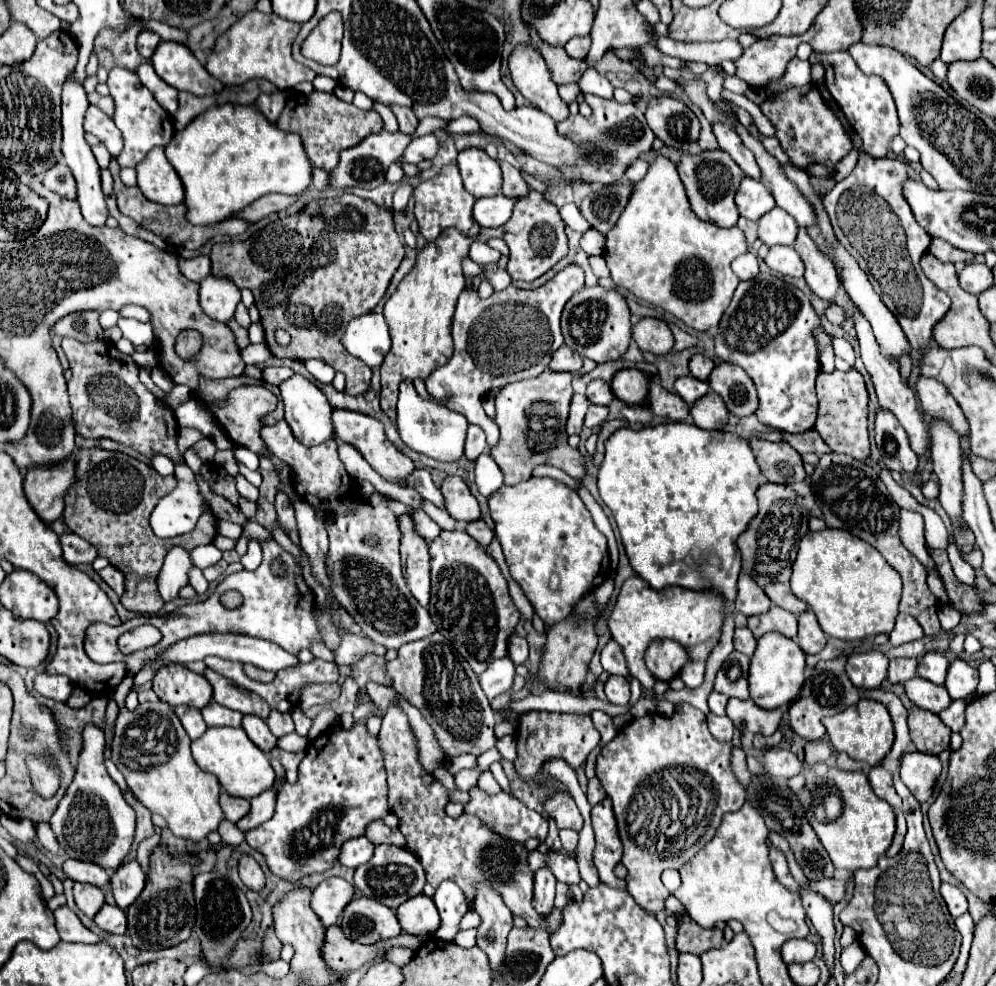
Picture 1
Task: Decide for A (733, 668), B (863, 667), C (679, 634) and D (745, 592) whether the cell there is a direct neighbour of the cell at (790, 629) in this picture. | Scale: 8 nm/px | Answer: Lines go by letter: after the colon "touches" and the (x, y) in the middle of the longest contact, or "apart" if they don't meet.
A: apart
B: apart
C: apart
D: touches (761, 613)

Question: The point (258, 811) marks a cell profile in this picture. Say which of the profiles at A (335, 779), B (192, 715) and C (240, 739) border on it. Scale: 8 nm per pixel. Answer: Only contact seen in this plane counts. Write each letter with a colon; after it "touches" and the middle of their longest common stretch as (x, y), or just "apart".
A: touches (271, 816)
B: apart
C: touches (261, 792)

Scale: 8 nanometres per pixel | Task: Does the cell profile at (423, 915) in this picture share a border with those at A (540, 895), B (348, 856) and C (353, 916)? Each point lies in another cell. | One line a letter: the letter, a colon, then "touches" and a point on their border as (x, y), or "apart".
A: apart
B: apart
C: touches (398, 921)

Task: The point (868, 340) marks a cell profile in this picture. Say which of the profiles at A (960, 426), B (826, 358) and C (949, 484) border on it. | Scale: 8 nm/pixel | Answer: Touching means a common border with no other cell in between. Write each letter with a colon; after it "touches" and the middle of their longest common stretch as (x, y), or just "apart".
A: touches (917, 399)
B: apart
C: touches (928, 432)

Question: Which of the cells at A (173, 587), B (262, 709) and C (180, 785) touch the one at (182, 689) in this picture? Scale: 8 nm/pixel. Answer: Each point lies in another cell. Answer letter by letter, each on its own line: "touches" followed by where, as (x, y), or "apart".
A: apart
B: touches (210, 684)
C: touches (167, 703)

